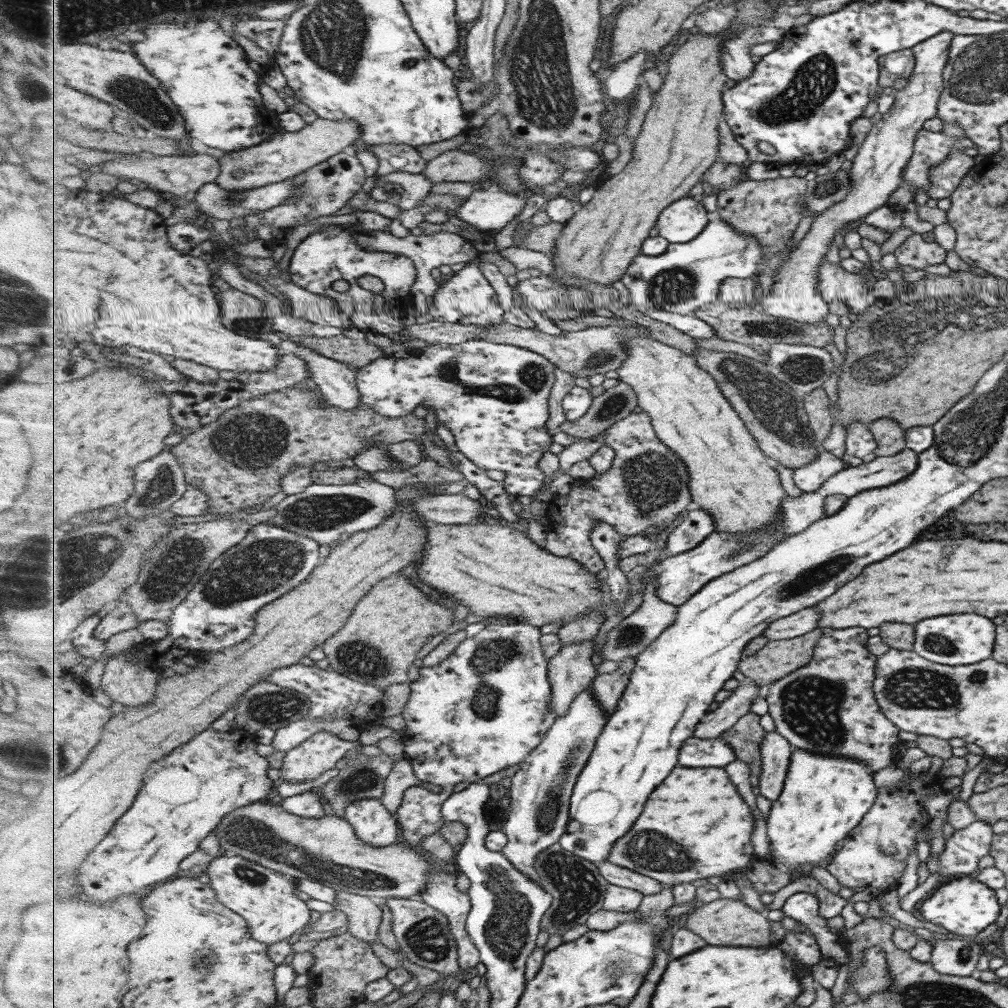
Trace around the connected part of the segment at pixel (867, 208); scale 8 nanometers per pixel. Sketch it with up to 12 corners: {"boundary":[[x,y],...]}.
{"boundary":[[954,36],[910,48],[892,107],[850,160],[853,190],[809,216],[764,314],[819,326],[818,266],[838,232],[887,204],[936,116]]}

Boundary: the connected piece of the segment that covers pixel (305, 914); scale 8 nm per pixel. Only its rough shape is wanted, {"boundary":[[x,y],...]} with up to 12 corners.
{"boundary":[[223,852],[204,873],[267,946],[311,920],[295,881]]}

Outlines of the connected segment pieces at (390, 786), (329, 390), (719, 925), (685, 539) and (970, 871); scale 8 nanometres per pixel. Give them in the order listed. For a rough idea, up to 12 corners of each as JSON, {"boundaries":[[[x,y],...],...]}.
{"boundaries":[[[409,759],[395,763],[382,802],[393,815],[405,792],[419,784]],[[289,337],[278,348],[307,361],[329,405],[359,410],[357,371]],[[739,899],[692,909],[713,946],[770,946],[769,918]],[[689,511],[668,535],[668,556],[693,550],[715,530],[714,518]],[[991,826],[953,830],[926,871],[938,885],[974,875],[989,852]]]}

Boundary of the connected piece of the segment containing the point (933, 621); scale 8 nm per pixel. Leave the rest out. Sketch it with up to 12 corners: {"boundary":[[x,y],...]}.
{"boundary":[[979,614],[917,622],[912,651],[940,665],[990,657],[995,624]]}

